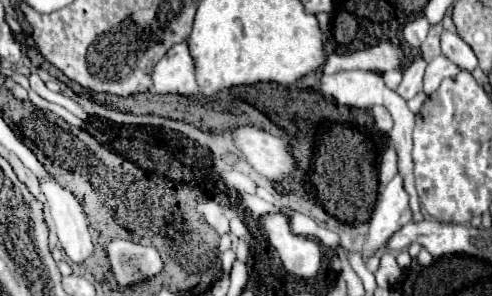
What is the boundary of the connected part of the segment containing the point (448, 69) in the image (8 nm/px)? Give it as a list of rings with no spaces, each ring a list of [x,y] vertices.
[[[437,56],[437,58],[433,58],[433,60],[427,64],[427,70],[425,70],[423,92],[425,92],[425,94],[435,92],[443,78],[453,76],[453,74],[457,74],[457,72],[459,72],[459,68],[453,66],[453,62],[449,62],[445,56]]]

